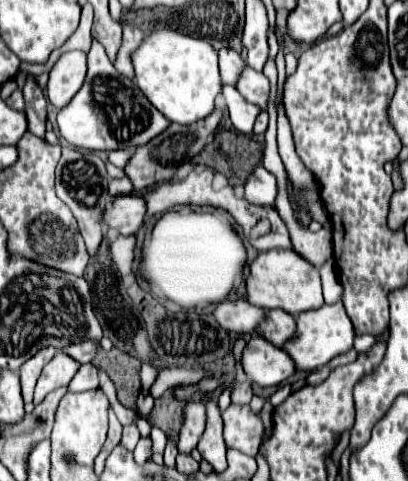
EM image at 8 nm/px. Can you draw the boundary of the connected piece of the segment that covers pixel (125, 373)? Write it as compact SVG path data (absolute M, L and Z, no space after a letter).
M98 348L98 354L94 356L92 364L110 376L110 380L114 382L118 390L118 400L126 408L136 410L136 398L138 398L138 388L140 388L140 382L138 382L140 360L118 348L112 348L110 352Z

